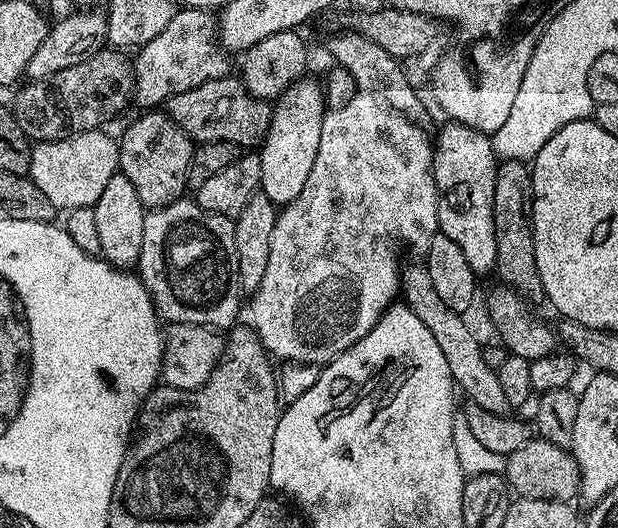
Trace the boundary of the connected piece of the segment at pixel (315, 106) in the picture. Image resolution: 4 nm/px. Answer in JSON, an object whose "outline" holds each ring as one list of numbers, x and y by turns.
{"outline":[[303,76,293,82,286,91,273,103,270,115,270,127,265,138,260,143,262,155,262,184,261,193,268,196,275,206,281,208,287,206,304,188,308,180,308,172,312,172,312,163,316,161,316,148,320,148,320,128,324,124,326,115,326,102,322,98,322,83,316,77]]}

